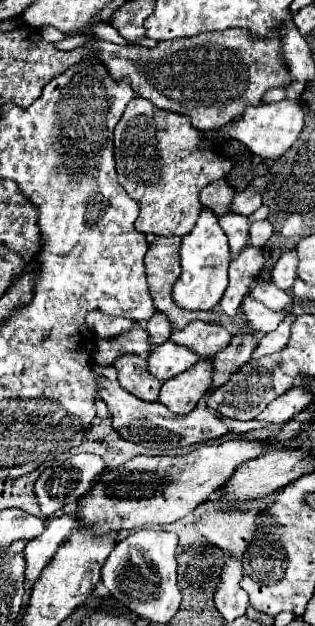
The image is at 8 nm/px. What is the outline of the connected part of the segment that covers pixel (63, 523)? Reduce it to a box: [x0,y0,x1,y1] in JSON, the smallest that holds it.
[24,515,80,585]

